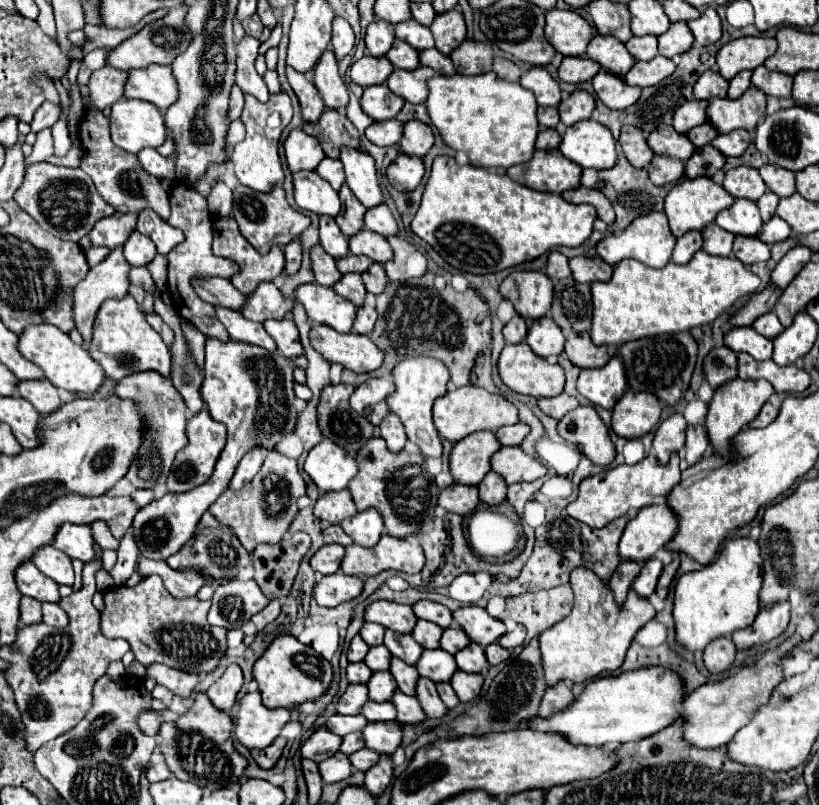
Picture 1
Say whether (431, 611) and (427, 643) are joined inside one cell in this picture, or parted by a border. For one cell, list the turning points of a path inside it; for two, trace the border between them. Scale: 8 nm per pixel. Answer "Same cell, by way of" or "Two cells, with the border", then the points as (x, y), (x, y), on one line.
Two cells, with the border (418, 619), (431, 621), (433, 624), (439, 625), (443, 630)

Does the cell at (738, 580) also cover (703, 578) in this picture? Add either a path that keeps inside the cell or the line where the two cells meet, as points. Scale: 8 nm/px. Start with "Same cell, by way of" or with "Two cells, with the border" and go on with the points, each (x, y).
Same cell, by way of (723, 573)

